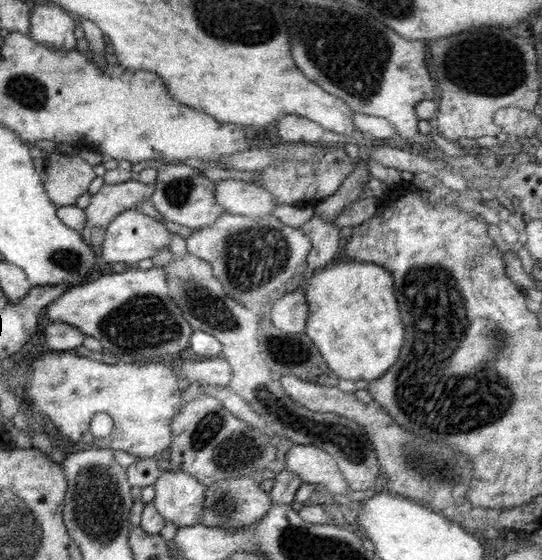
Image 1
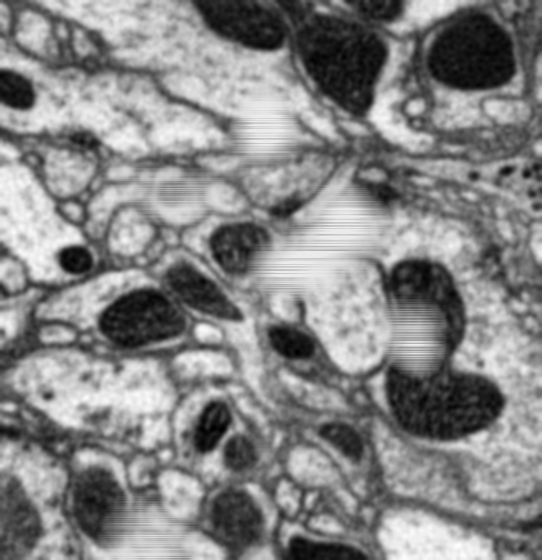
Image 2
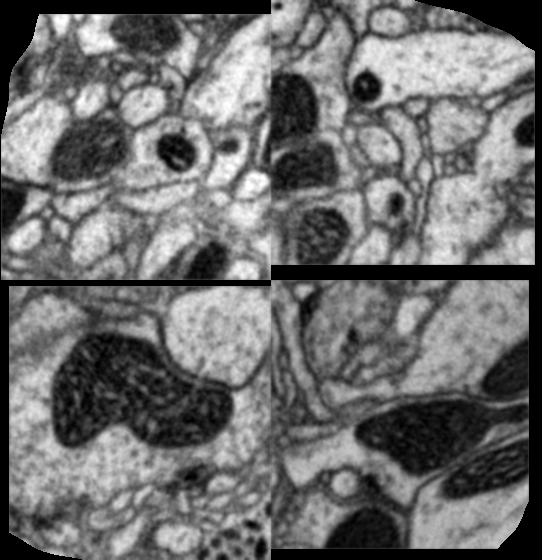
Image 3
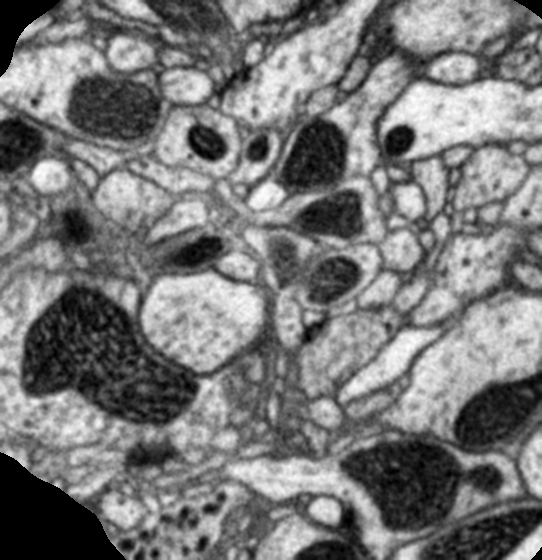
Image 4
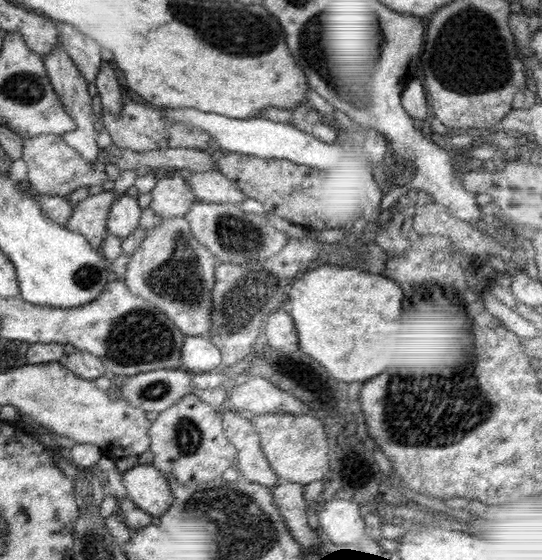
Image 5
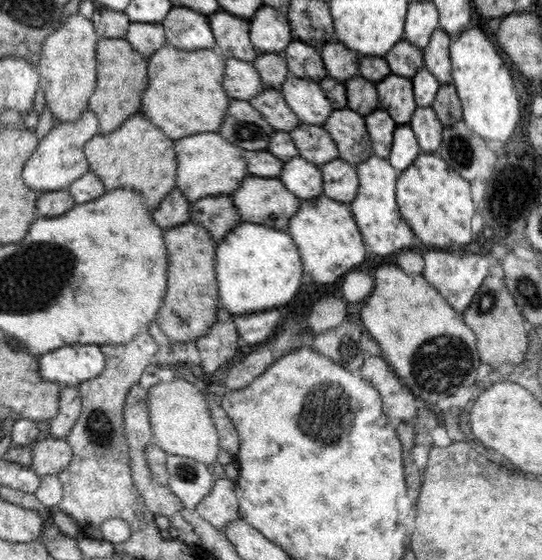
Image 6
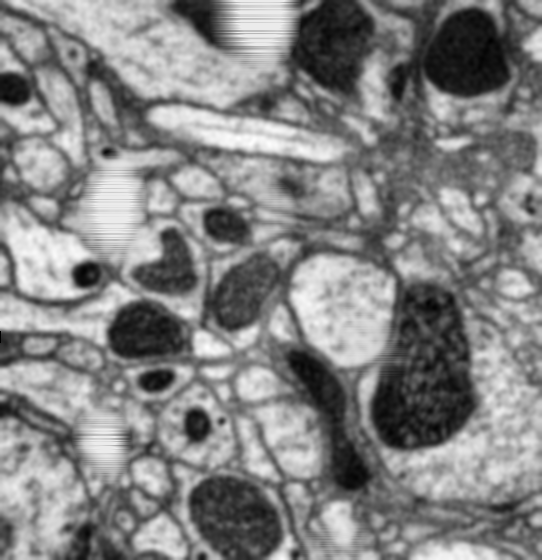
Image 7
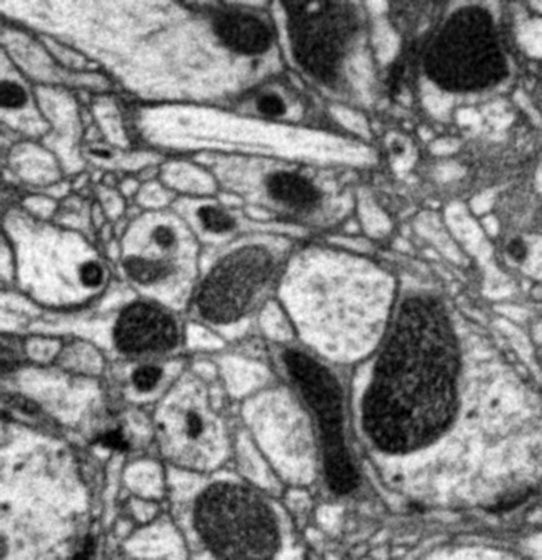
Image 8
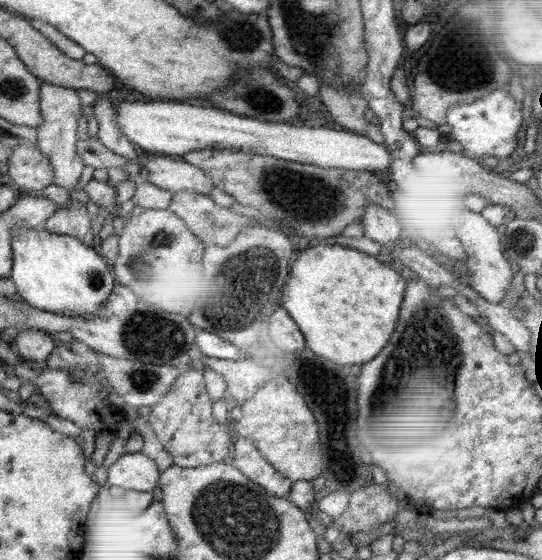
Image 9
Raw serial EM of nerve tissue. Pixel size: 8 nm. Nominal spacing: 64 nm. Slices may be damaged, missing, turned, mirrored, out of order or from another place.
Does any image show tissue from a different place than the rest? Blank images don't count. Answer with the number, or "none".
6

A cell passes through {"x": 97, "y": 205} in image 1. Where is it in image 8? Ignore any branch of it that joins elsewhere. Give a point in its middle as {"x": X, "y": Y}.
{"x": 74, "y": 212}

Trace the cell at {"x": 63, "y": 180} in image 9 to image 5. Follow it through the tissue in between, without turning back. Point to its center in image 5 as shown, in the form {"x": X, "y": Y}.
{"x": 68, "y": 82}

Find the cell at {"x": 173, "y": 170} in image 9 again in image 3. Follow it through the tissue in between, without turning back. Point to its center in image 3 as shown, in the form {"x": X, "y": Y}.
{"x": 375, "y": 247}

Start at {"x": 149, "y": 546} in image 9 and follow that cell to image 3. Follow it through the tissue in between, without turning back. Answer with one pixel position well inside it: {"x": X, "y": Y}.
{"x": 91, "y": 98}

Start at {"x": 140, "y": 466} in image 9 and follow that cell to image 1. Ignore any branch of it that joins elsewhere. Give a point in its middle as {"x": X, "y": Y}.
{"x": 181, "y": 499}

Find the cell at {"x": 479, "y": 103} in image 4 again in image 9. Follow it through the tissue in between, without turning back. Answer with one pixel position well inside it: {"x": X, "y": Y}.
{"x": 57, "y": 274}

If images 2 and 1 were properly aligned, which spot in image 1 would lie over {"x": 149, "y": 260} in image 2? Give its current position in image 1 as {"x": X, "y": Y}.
{"x": 150, "y": 263}

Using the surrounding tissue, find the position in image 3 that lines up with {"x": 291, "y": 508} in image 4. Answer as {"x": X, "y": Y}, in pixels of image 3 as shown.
{"x": 315, "y": 487}

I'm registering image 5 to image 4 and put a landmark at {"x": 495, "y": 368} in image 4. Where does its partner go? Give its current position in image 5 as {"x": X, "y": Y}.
{"x": 197, "y": 55}

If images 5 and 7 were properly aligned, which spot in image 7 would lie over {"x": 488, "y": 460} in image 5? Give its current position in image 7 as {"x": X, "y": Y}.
{"x": 483, "y": 458}

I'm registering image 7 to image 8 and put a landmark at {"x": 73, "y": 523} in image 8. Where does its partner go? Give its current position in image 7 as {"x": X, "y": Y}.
{"x": 72, "y": 514}

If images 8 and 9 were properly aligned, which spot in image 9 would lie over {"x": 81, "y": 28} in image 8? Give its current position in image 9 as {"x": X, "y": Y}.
{"x": 81, "y": 19}

